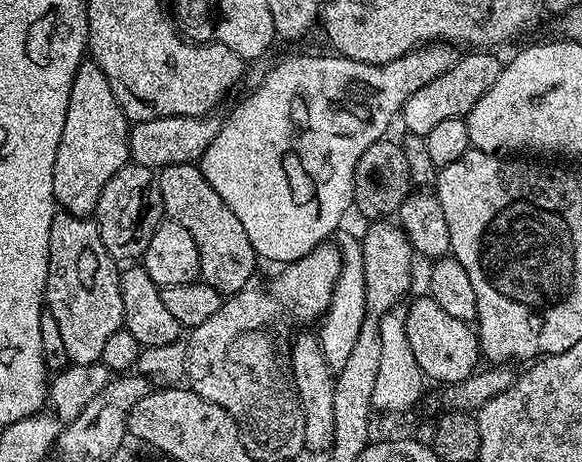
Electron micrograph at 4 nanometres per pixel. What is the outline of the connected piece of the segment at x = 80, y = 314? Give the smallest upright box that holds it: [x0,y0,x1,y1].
[45,212,122,363]

